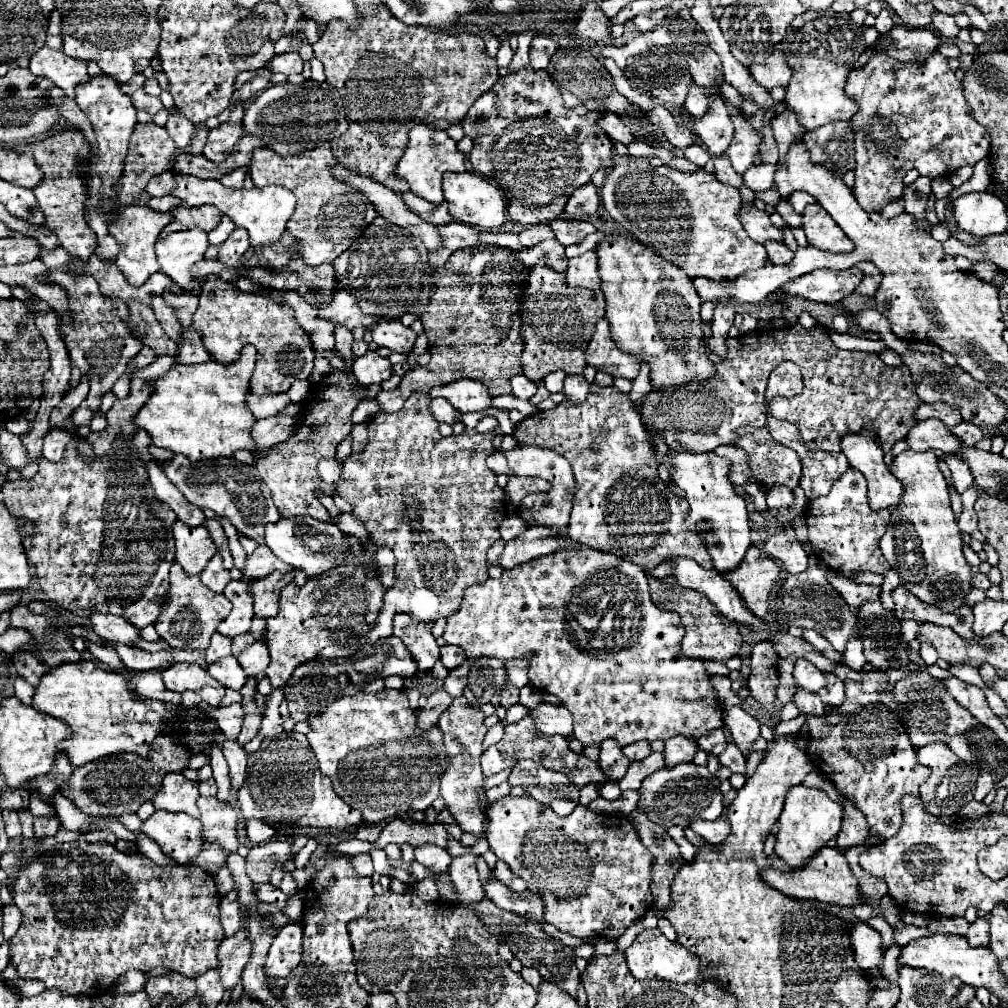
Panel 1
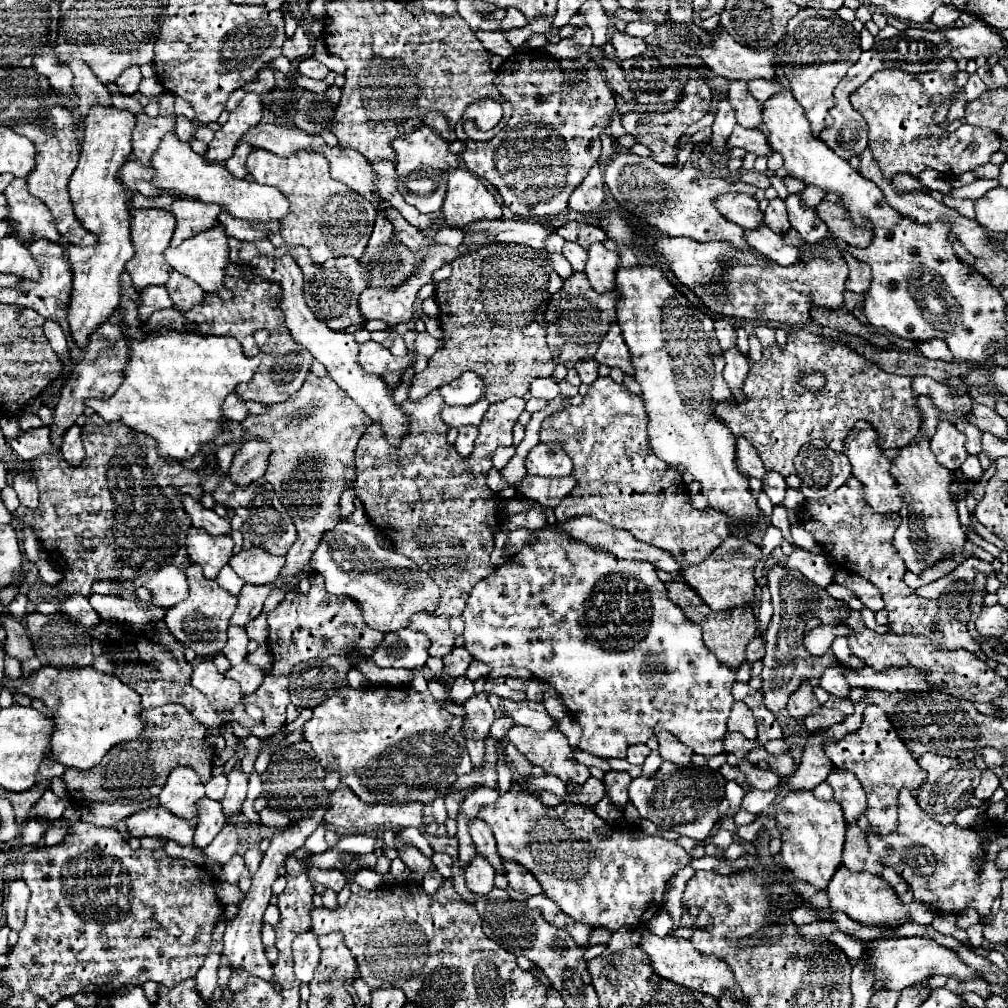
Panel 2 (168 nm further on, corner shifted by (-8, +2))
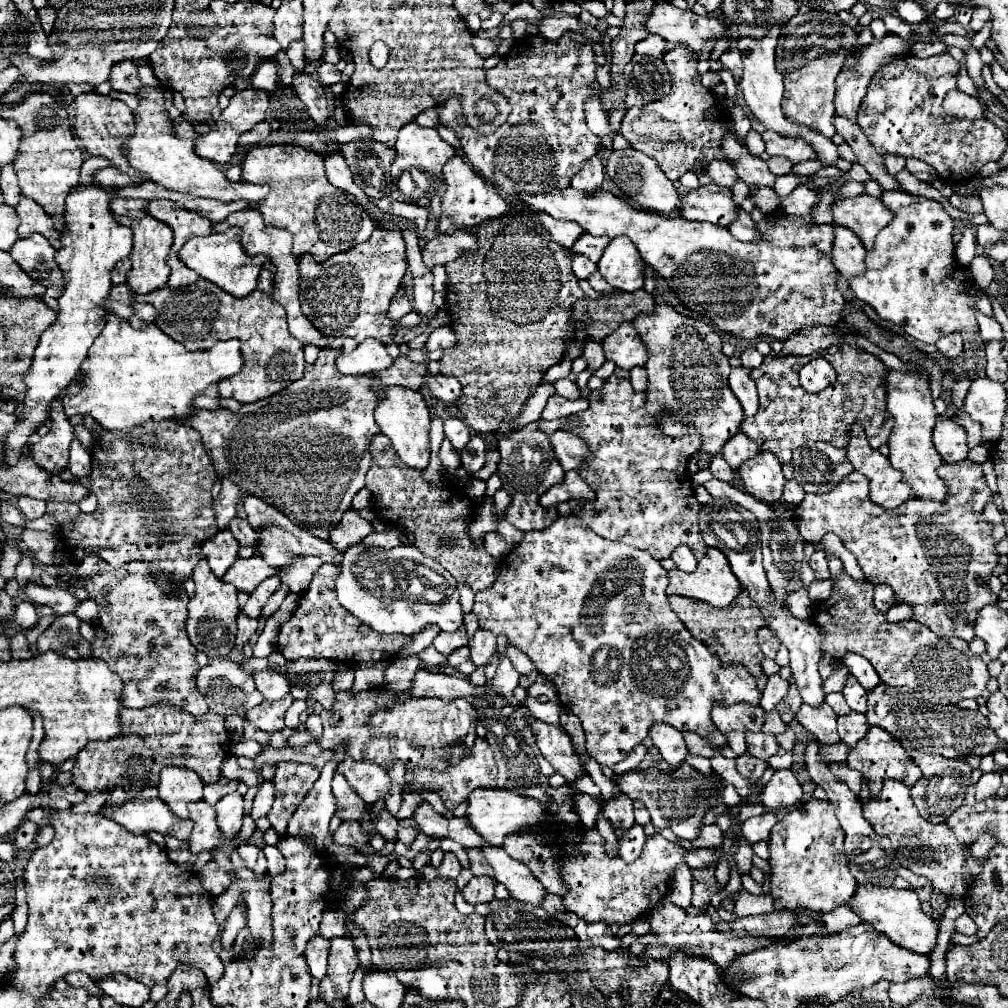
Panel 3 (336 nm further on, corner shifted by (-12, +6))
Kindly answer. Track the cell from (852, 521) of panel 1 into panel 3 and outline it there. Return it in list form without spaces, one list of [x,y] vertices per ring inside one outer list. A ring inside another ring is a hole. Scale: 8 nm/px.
[[[969,459],[957,463],[943,463],[939,467],[939,477],[947,485],[947,501],[943,505],[923,499],[909,499],[897,509],[887,511],[869,499],[867,477],[853,471],[847,479],[843,479],[843,483],[839,483],[839,487],[829,493],[807,493],[805,499],[795,507],[793,521],[801,537],[807,541],[819,541],[825,533],[835,533],[843,541],[843,545],[857,557],[857,563],[867,581],[871,581],[873,585],[889,585],[899,605],[911,605],[913,621],[927,625],[941,637],[959,637],[971,643],[975,639],[973,625],[977,613],[985,605],[997,603],[997,595],[989,591],[989,577],[997,567],[999,555],[991,537],[993,525],[985,523],[981,515],[985,503],[993,501],[993,497],[991,489],[983,479],[981,465]]]

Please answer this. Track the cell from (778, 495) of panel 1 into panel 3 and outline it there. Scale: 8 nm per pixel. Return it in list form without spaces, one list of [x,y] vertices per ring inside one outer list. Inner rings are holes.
[[[759,453],[757,457],[745,461],[739,467],[739,477],[743,479],[745,491],[755,499],[765,503],[781,501],[785,477],[781,463],[773,453]]]

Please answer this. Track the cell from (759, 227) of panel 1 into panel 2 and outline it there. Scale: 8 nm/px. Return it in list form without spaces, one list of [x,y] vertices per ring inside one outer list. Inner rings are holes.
[[[725,193],[715,199],[715,207],[723,213],[723,217],[745,229],[757,229],[763,225],[763,213],[759,211],[759,203],[753,195]]]

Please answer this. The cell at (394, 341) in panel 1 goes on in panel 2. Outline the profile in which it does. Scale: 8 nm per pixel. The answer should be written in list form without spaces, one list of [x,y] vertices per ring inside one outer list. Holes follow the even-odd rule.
[[[425,331],[425,333],[417,333],[415,347],[417,347],[417,355],[431,357],[431,355],[439,349],[439,341],[437,341],[437,339],[433,339],[433,337]]]

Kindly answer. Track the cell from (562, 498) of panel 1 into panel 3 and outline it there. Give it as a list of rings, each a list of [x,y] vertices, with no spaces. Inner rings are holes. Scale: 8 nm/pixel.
[[[555,431],[551,433],[551,447],[565,472],[581,469],[587,455],[587,445],[583,445],[581,437],[569,431]]]

